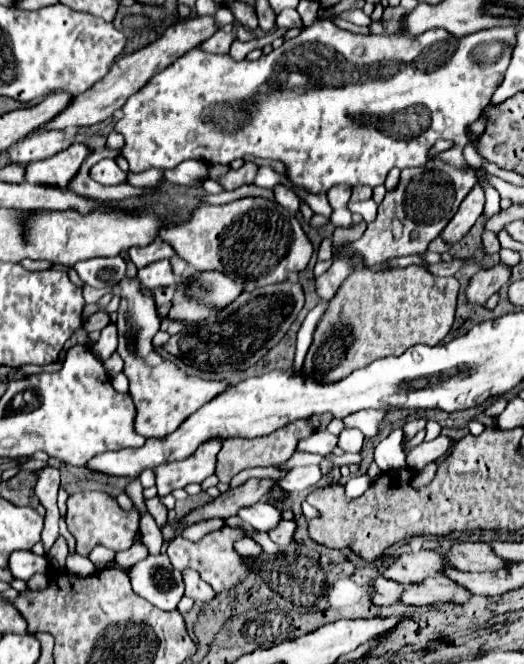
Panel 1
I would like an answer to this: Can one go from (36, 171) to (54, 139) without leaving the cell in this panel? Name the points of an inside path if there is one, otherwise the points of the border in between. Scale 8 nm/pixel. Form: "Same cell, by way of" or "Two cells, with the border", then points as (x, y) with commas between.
Two cells, with the border (25, 166), (31, 164), (31, 162), (46, 160), (51, 158), (51, 156), (55, 156), (55, 154), (70, 148), (71, 144), (74, 144), (78, 139)

